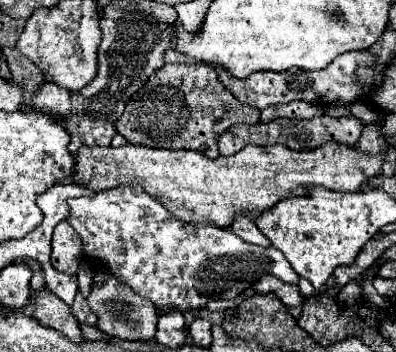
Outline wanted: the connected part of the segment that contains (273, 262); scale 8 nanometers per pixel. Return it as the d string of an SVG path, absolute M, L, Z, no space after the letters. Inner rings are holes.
M123 184L91 198L71 198L67 204L71 208L67 222L81 236L85 258L91 264L107 264L111 274L147 296L157 310L171 306L193 310L205 308L209 298L235 298L263 274L273 274L287 284L299 282L297 272L277 248L243 242L209 222L181 222L141 186Z

